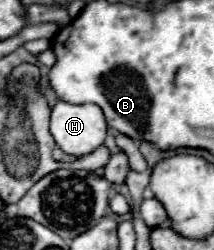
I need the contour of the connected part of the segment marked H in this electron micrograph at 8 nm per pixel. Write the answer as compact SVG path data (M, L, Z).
M59 100L51 112L51 134L71 156L87 156L105 142L107 122L97 104L69 104Z

